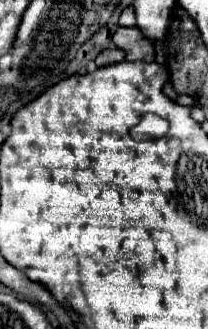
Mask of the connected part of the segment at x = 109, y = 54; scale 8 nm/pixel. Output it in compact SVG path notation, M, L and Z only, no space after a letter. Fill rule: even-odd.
M117 47L103 51L103 53L95 59L97 67L105 67L105 65L111 65L111 63L121 63L121 61L125 61L125 55L123 55L123 51L119 51Z

